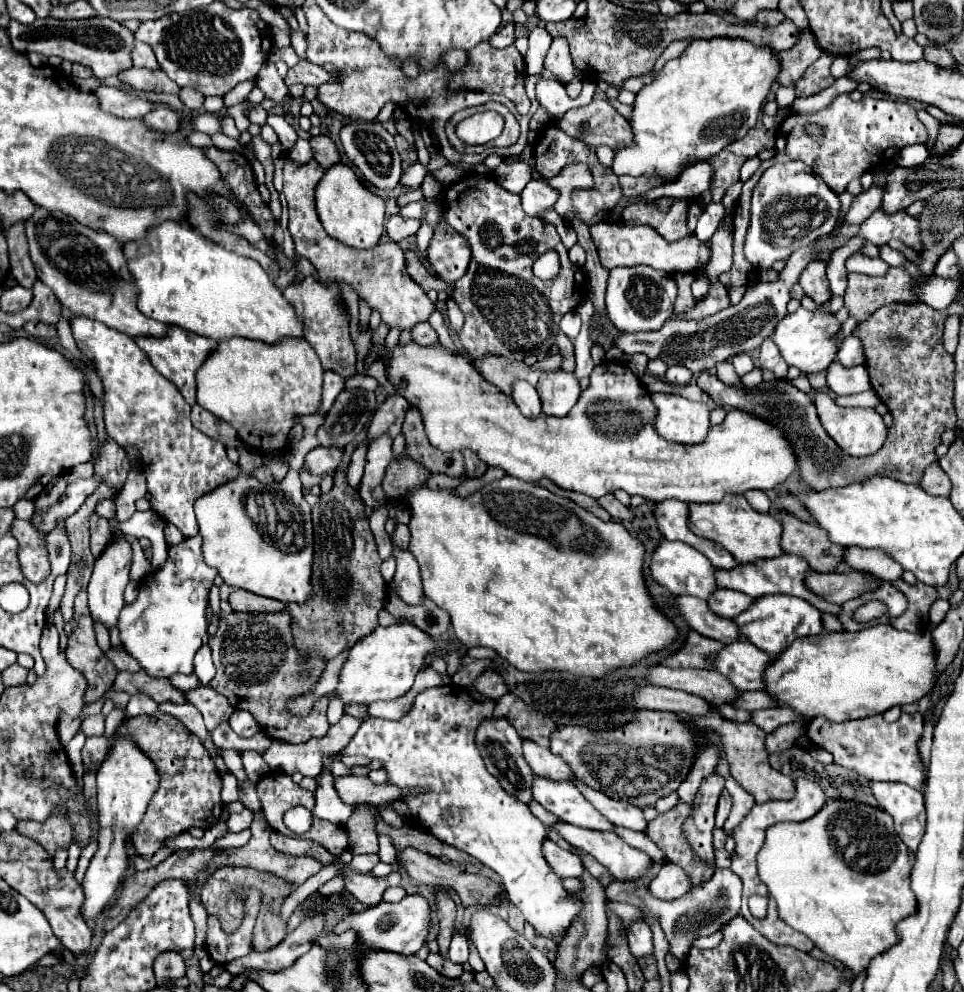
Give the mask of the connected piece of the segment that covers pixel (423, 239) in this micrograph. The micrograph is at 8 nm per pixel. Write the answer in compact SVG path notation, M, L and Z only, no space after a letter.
M423 223L416 234L416 248L422 259L428 259L427 247L433 236L433 229L428 223Z

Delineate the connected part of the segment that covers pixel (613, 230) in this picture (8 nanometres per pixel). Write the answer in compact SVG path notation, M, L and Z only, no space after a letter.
M605 221L595 223L589 227L591 239L597 245L601 263L605 269L613 269L619 265L631 267L631 265L651 265L653 269L663 269L663 271L695 271L701 269L711 261L711 247L705 241L699 241L695 235L687 235L679 241L665 241L653 227L649 225L623 225L615 223L609 225Z

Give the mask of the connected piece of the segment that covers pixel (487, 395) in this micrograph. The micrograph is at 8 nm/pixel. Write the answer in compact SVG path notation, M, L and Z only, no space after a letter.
M397 345L391 357L389 377L395 387L399 385L401 377L407 379L407 389L401 393L409 399L411 405L419 407L425 423L425 433L431 445L437 449L471 449L489 467L501 467L507 475L513 475L521 481L537 481L541 477L547 477L563 489L579 491L589 497L603 497L615 489L625 489L629 495L641 495L651 503L657 503L659 499L679 499L685 503L719 503L727 493L739 495L747 489L773 489L795 471L795 455L791 447L787 447L787 439L783 439L775 427L767 427L767 423L759 423L759 419L751 419L751 415L743 411L729 411L721 425L709 429L709 435L703 443L679 445L659 437L653 429L655 407L651 407L647 389L627 365L617 361L603 361L593 369L589 375L589 387L581 391L581 397L569 415L547 417L541 413L535 421L527 419L519 407L515 407L515 401L509 395L487 383L465 357L453 355L441 345Z

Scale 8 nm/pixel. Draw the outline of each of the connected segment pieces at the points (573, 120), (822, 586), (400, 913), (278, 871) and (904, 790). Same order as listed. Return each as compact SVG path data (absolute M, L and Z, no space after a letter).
M593 99L585 107L567 111L557 119L557 125L591 147L607 145L619 151L619 147L629 147L633 143L631 123L619 115L607 99Z
M807 569L805 585L809 587L811 593L819 595L821 599L833 605L843 605L855 595L875 587L871 579L859 575L857 571L841 575L841 573L815 573L811 569Z
M405 895L399 903L385 903L381 901L375 907L369 907L363 913L351 915L347 919L347 927L355 927L359 931L359 937L367 947L383 947L395 953L413 955L423 947L423 941L429 935L429 923L431 923L431 905L423 895Z
M265 819L261 821L253 821L251 823L251 841L245 845L245 847L239 847L239 849L221 849L223 855L217 855L213 861L211 861L211 867L217 869L217 867L253 867L257 871L267 871L267 873L273 873L277 877L283 877L287 879L289 883L293 885L301 885L305 879L309 879L311 875L315 875L319 869L321 869L321 863L313 857L293 857L293 855L287 855L287 853L281 853L277 849L273 849L269 845L269 823Z
M869 781L869 785L877 803L895 819L895 829L901 841L909 851L917 851L917 845L925 831L923 793L907 787L905 783Z

